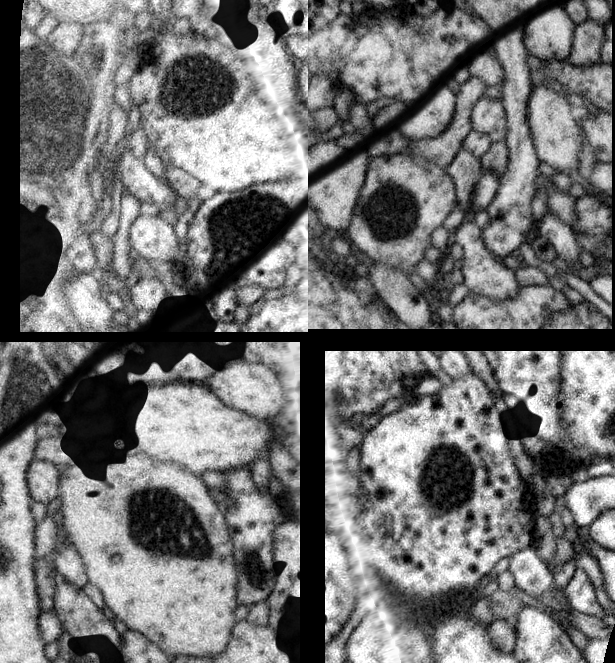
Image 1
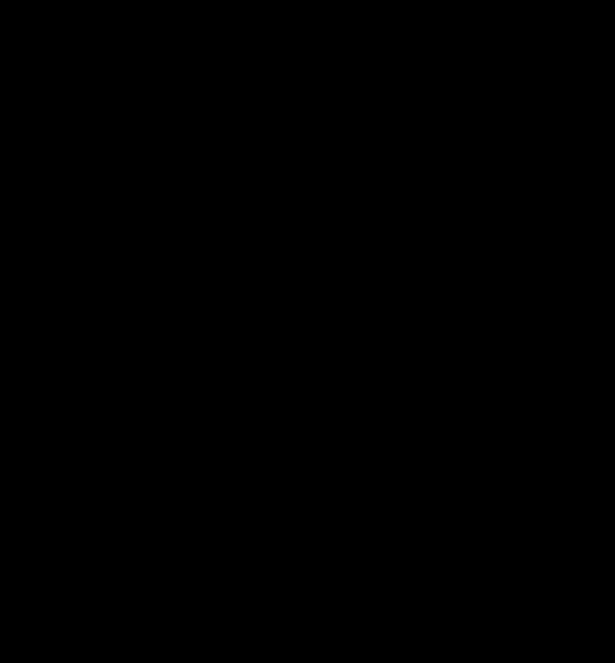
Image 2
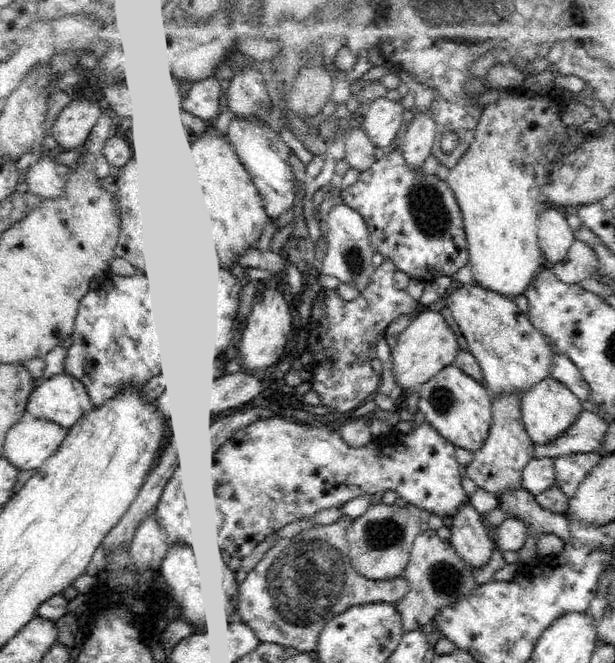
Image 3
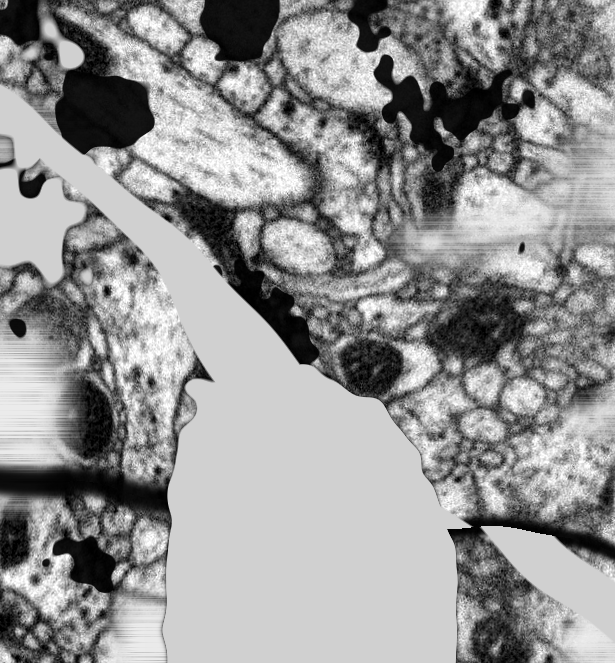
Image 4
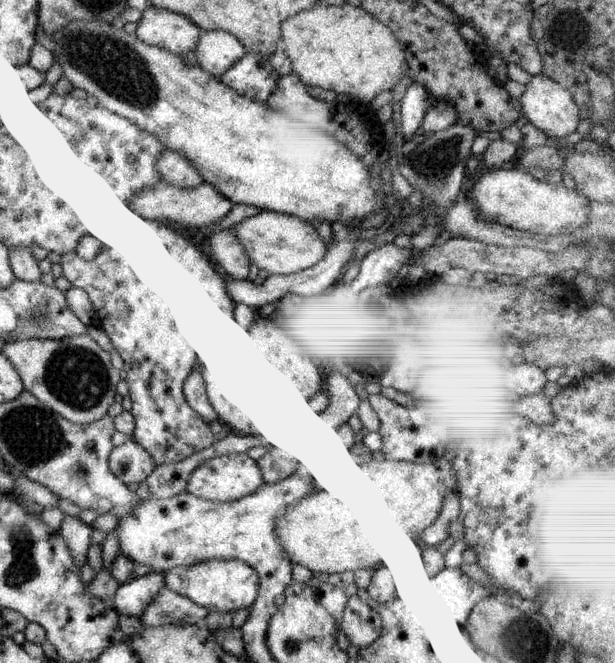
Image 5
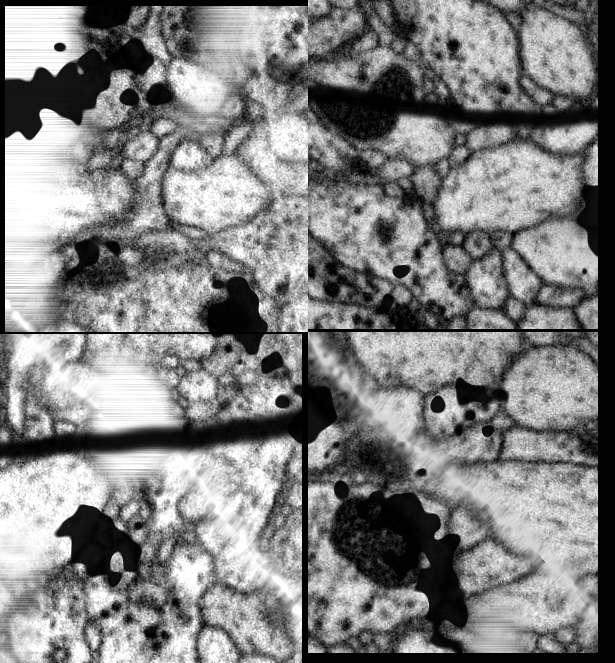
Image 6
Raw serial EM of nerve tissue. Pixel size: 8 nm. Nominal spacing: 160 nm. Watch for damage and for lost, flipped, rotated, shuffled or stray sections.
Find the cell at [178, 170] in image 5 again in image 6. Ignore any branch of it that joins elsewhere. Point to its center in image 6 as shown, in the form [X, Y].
[465, 530]

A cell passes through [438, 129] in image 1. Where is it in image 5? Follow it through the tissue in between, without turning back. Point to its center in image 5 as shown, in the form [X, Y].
[222, 585]

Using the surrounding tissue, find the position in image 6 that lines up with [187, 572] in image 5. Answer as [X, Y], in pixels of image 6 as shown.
[526, 236]

